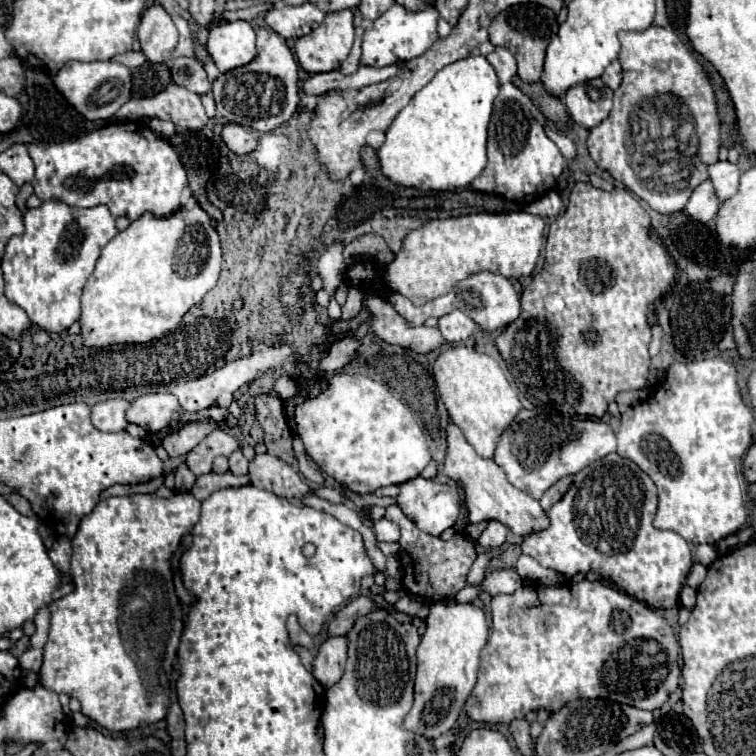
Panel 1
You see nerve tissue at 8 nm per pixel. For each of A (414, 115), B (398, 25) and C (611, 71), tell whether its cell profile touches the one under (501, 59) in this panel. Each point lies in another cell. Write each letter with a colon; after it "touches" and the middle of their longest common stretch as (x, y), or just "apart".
A: touches (493, 68)
B: apart
C: apart

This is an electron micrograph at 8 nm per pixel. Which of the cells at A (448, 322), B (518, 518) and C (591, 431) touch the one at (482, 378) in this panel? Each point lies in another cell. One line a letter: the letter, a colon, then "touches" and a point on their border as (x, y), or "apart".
A: touches (455, 344)
B: touches (468, 442)
C: touches (504, 432)

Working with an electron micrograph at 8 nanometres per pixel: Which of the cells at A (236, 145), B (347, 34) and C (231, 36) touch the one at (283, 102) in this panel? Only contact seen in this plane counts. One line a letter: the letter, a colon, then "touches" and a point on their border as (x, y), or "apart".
A: touches (241, 126)
B: touches (296, 59)
C: touches (253, 59)

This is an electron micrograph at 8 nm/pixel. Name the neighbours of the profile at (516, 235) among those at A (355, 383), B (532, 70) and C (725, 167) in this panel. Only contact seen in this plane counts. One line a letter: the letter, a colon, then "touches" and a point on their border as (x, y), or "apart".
A: apart
B: apart
C: apart

